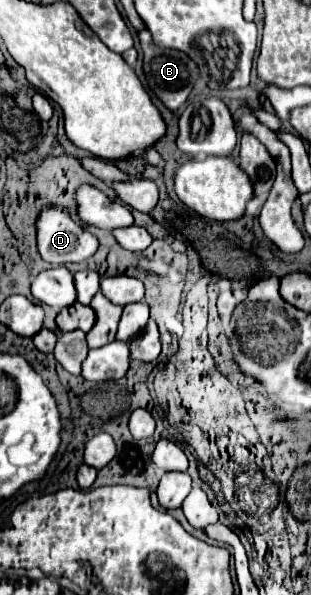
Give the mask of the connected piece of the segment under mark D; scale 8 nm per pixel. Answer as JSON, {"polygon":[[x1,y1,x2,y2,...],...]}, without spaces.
{"polygon":[[43,205,37,217,37,249,43,261,51,265,65,265,65,263,81,263,95,255,99,241,95,235,85,231,79,223,71,219,71,215,61,205]]}

